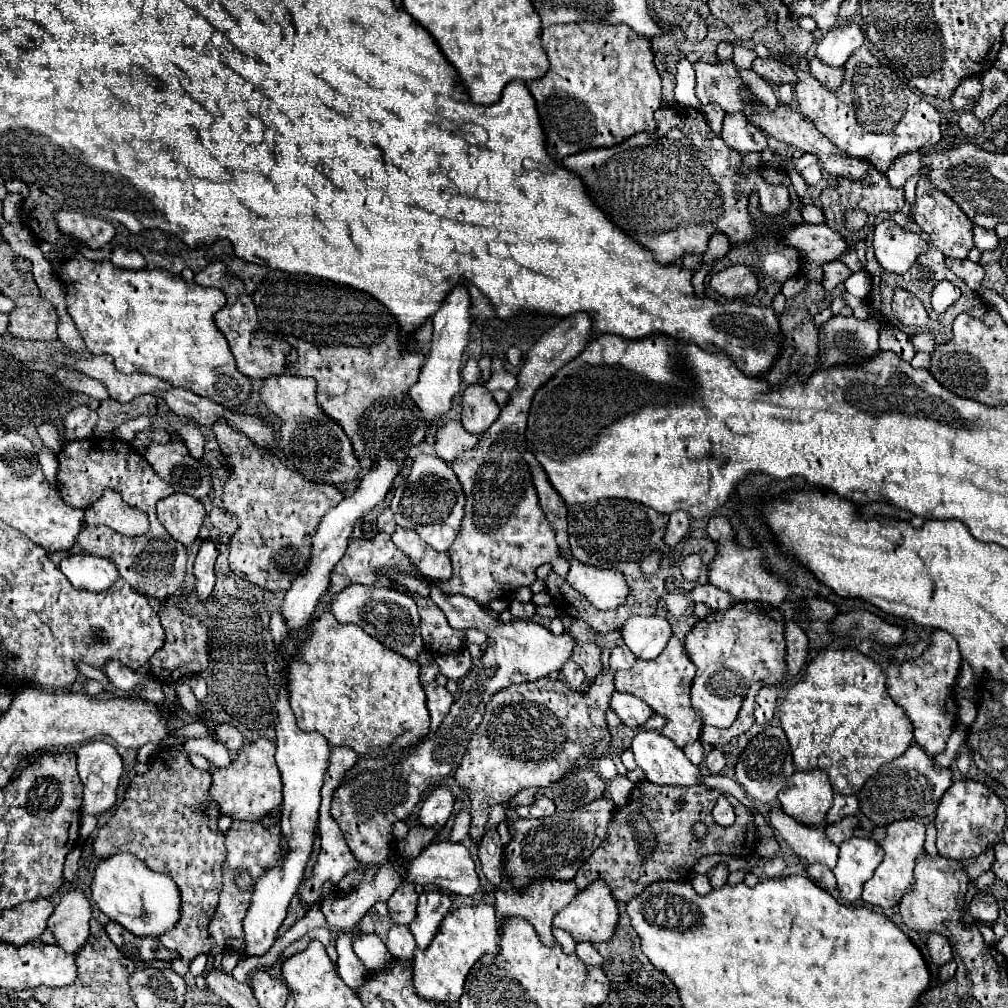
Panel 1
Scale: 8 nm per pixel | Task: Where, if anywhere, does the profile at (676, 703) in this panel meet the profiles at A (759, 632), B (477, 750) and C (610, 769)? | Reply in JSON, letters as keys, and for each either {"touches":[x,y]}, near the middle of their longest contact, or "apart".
{"A":{"touches":[692,683]},"B":{"touches":[613,681]},"C":"apart"}

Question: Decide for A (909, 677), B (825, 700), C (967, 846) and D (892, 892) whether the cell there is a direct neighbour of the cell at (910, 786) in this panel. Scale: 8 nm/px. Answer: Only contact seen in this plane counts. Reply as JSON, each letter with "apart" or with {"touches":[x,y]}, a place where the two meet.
{"A":{"touches":[923,748]},"B":{"touches":[884,764]},"C":{"touches":[940,801]},"D":{"touches":[906,818]}}

